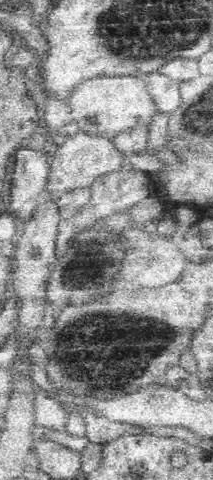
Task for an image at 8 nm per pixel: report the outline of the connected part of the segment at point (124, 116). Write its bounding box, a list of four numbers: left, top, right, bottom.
[66,76,157,138]

